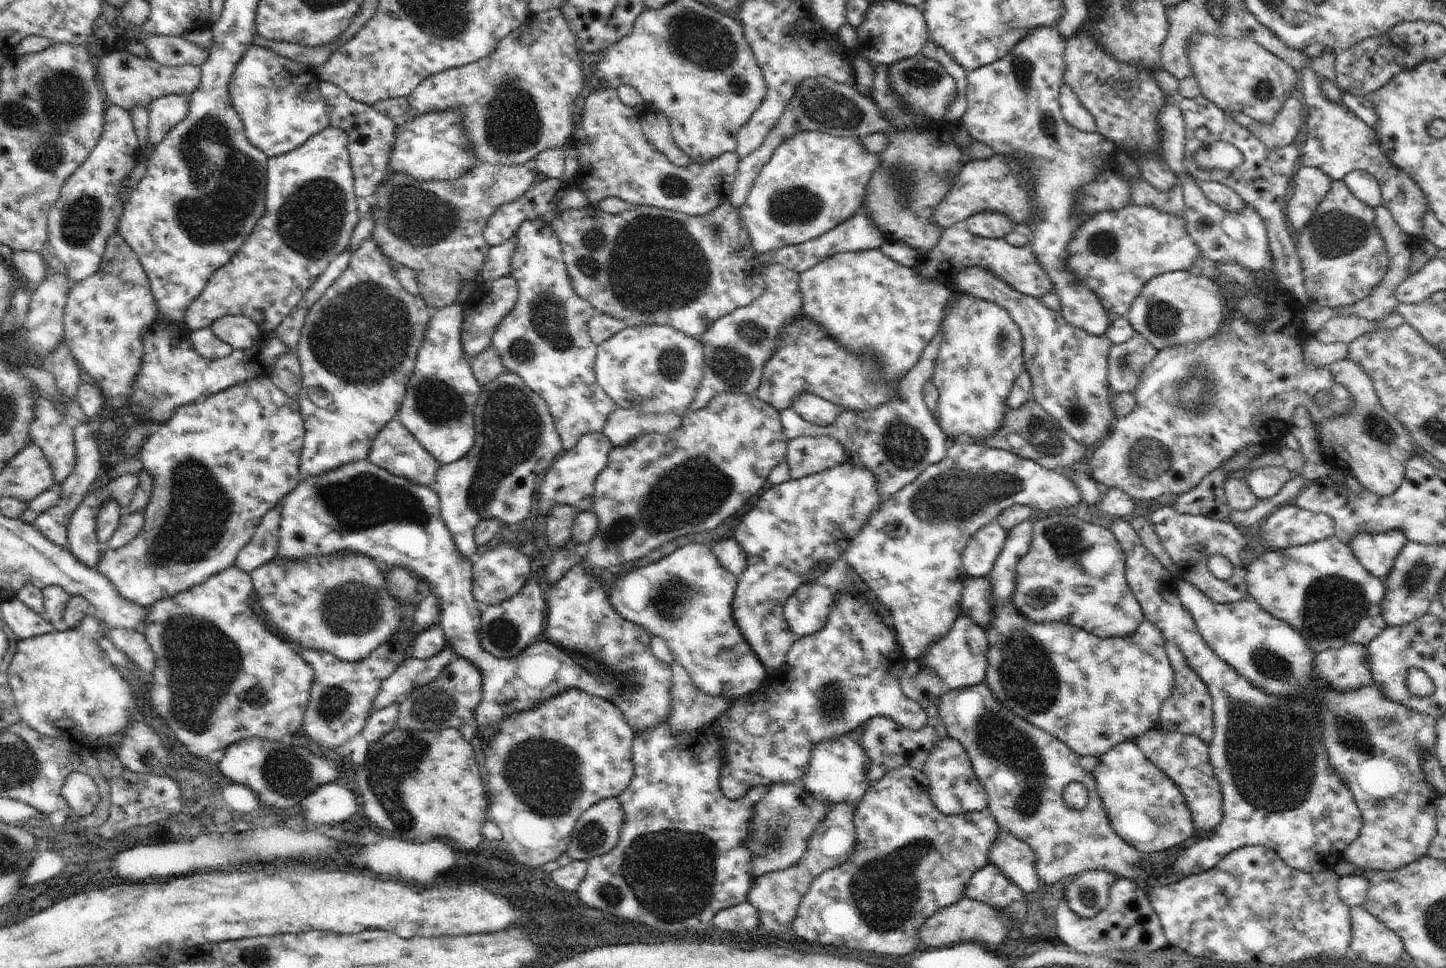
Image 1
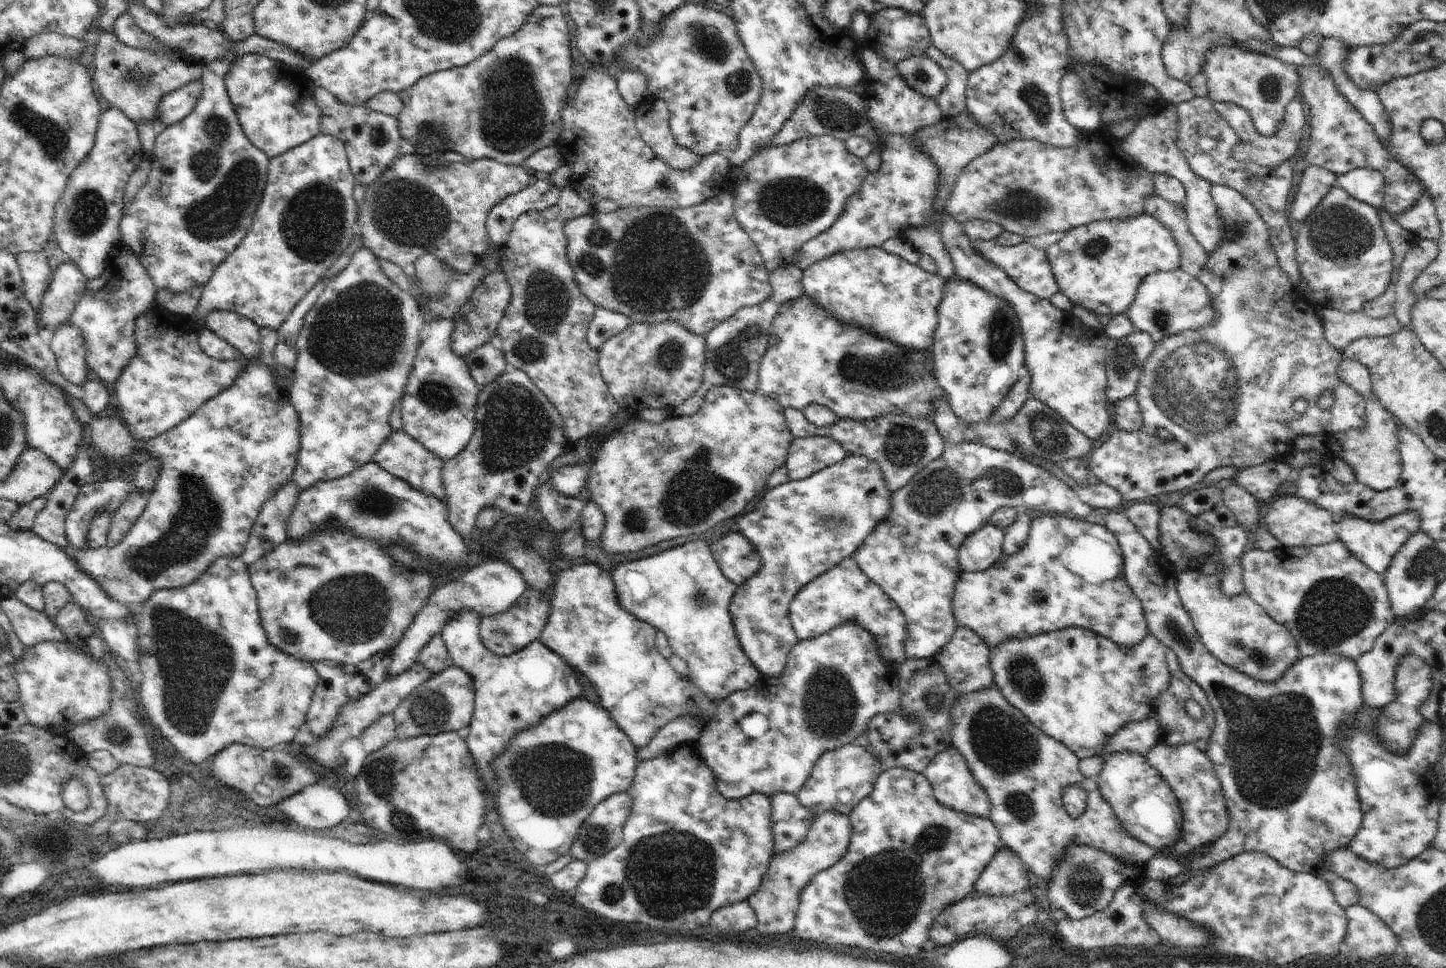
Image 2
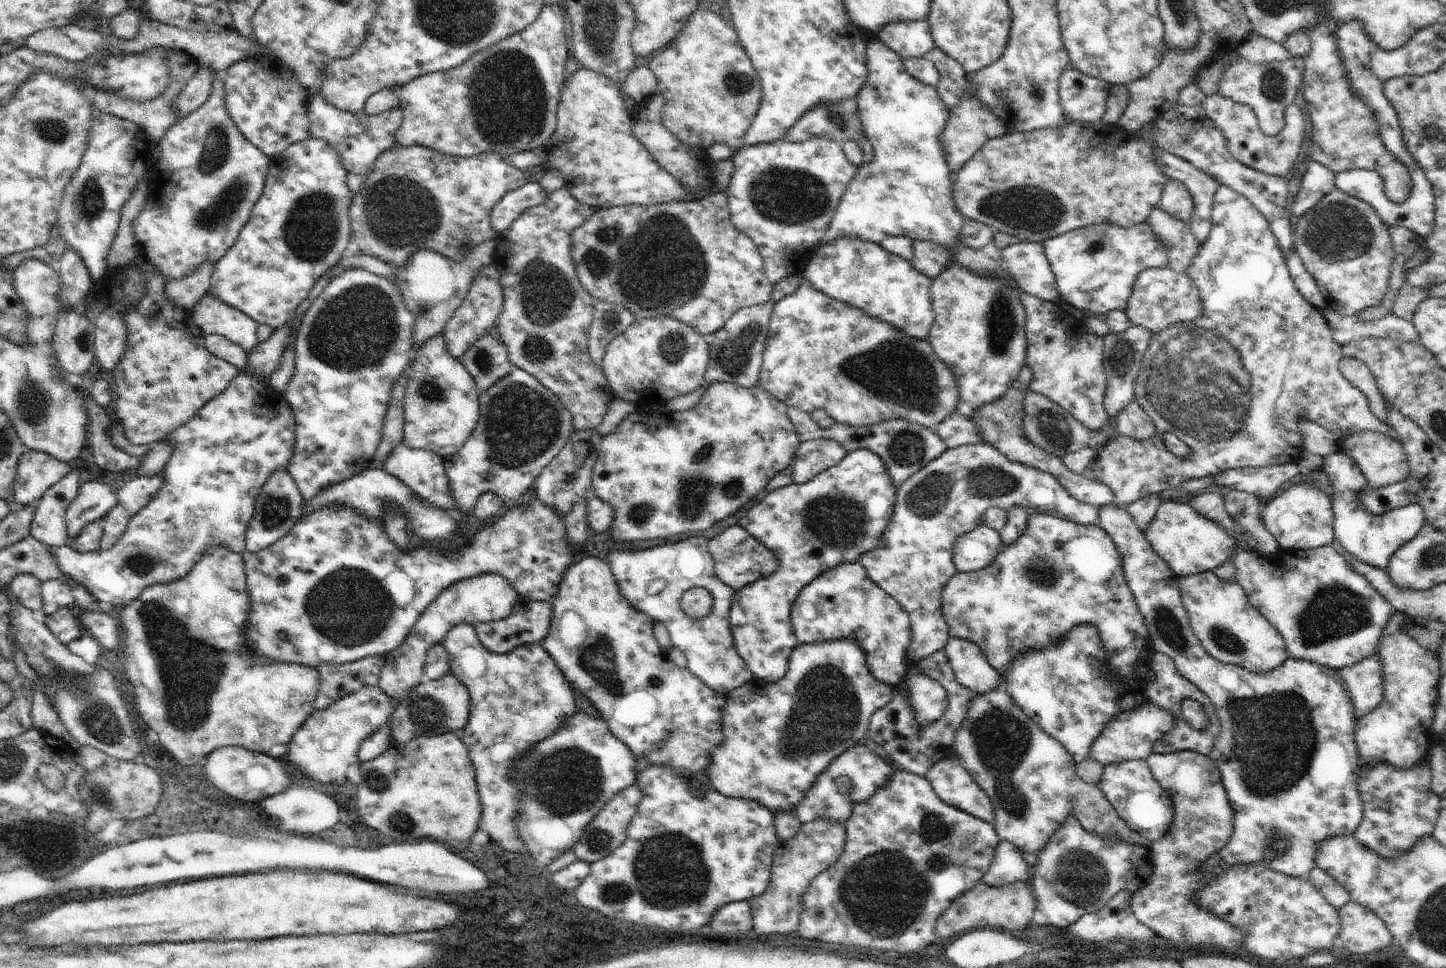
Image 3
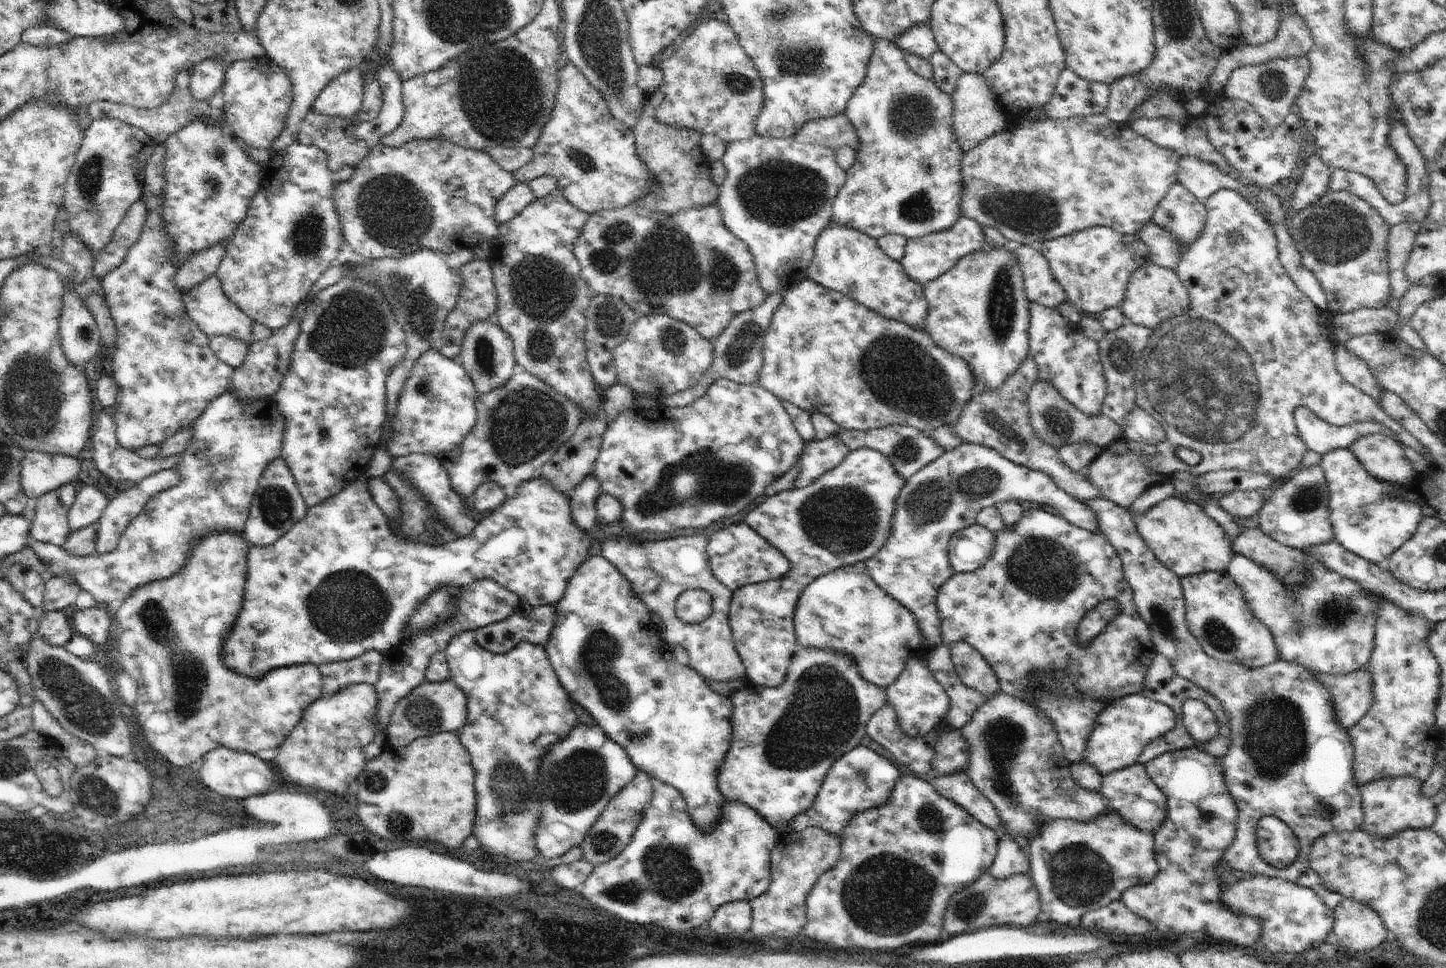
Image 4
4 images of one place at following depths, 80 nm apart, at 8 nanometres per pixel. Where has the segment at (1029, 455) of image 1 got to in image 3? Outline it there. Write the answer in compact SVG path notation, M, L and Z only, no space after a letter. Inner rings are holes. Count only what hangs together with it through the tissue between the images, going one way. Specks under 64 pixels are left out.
M1029 391L1024 401L1023 435L1033 444L1051 452L1061 459L1076 452L1085 446L1092 446L1095 449L1103 447L1110 439L1112 426L1108 422L1100 430L1093 431L1086 428L1077 418L1074 418L1067 410L1059 404L1051 401L1045 394ZM956 411L936 427L936 434L948 449L955 449L960 445L983 442L977 433L977 426L974 420L969 420L969 416Z

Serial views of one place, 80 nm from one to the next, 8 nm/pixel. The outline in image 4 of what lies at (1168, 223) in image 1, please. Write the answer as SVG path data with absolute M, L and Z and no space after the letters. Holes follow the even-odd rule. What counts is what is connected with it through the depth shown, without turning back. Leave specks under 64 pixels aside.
M1102 226L1086 228L1076 233L1043 241L1037 245L1037 248L1041 254L1044 254L1053 276L1057 279L1058 284L1062 286L1062 290L1066 292L1067 302L1078 306L1087 315L1094 316L1112 307L1122 306L1124 296L1126 296L1126 288L1128 288L1128 282L1134 274L1134 270L1138 270L1140 266L1154 260L1148 246L1140 239L1138 232L1124 235L1112 230L1112 228Z

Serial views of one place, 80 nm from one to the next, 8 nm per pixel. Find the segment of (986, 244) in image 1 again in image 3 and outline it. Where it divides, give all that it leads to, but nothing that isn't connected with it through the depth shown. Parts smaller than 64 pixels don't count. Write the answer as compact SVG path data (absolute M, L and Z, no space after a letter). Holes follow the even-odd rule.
M1020 241L1003 248L1001 253L1004 256L1003 267L1020 290L1049 303L1061 301L1050 261L1041 243Z

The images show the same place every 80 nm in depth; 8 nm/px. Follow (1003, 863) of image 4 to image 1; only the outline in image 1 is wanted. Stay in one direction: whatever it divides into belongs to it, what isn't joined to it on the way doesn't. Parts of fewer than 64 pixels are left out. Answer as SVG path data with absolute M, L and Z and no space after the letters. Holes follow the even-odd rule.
M989 864L972 874L962 894L963 898L984 902L988 906L994 906L994 910L1006 910L1012 902L1018 902L1026 896L1008 876L1000 872L996 864Z

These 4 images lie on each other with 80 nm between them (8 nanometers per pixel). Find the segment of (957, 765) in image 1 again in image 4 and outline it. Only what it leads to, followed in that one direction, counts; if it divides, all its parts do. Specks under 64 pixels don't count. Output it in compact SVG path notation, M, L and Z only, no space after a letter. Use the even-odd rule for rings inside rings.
M965 770L946 776L933 776L930 781L934 790L942 796L954 800L954 804L962 806L978 822L1000 831L1000 814L992 802L974 786Z

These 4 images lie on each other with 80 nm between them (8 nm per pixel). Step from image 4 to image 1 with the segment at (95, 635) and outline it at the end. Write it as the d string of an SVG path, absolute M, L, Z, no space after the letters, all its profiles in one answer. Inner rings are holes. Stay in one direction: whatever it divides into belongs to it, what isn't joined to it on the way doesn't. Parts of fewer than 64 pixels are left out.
M124 628L108 629L107 634L113 647L126 654L141 670L148 672L148 676L152 676L156 668L156 654L146 642L145 634L135 630L124 630Z

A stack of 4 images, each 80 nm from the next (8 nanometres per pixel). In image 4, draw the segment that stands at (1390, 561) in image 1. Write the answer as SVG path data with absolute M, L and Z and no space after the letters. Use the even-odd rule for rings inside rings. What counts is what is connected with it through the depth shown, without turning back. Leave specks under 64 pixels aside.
M1338 449L1324 454L1319 464L1330 490L1330 521L1335 540L1345 550L1374 564L1386 565L1418 528L1424 516L1417 502L1406 500L1394 492L1395 484L1380 482L1370 476L1360 462L1347 450Z

